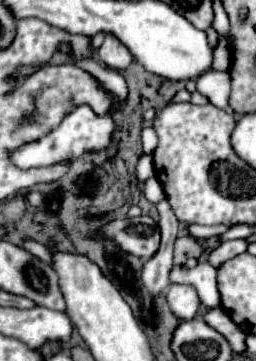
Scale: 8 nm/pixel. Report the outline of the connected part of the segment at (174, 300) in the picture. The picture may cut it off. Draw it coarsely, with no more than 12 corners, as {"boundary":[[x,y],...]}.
{"boundary":[[170,284],[166,300],[180,320],[200,310],[198,292],[190,284]]}

